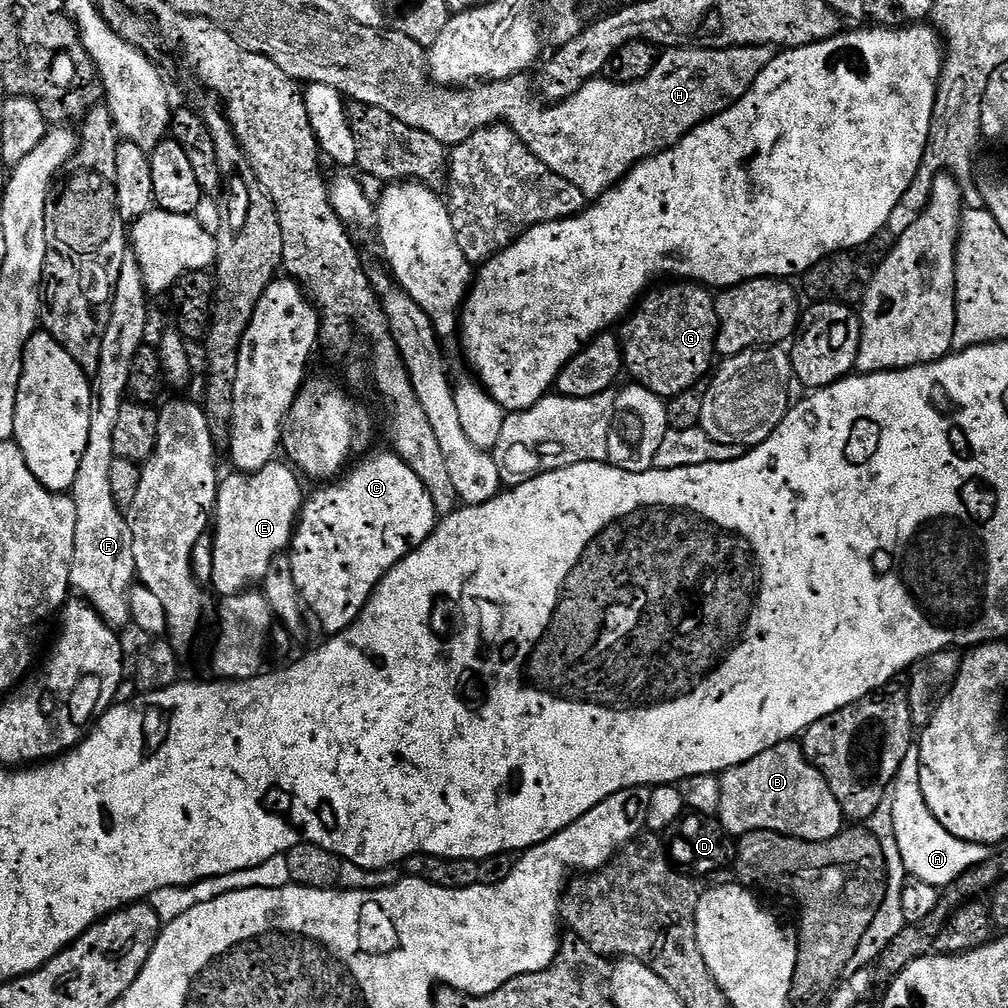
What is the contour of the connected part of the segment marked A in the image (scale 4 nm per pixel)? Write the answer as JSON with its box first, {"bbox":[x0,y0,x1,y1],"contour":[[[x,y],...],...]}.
{"bbox":[890,746,990,890],"contour":[[[913,746],[906,754],[890,792],[890,804],[891,800],[890,832],[896,836],[905,870],[911,879],[930,882],[935,888],[942,890],[947,884],[959,880],[964,873],[988,859],[990,852],[985,845],[971,844],[962,838],[954,838],[954,834],[947,832],[934,818],[922,792],[919,747]]]}

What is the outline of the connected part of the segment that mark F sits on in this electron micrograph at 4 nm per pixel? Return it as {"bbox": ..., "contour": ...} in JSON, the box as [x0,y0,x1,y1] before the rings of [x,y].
{"bbox":[70,258,150,626],"contour":[[[135,258],[125,259],[118,278],[118,286],[114,290],[110,326],[106,326],[106,338],[102,338],[100,365],[94,373],[94,407],[90,418],[90,442],[86,442],[86,454],[82,454],[82,466],[78,466],[78,478],[70,489],[78,514],[78,526],[74,536],[71,587],[75,591],[77,588],[80,591],[77,593],[93,608],[99,610],[104,619],[113,626],[121,626],[120,624],[128,624],[131,621],[129,596],[138,580],[134,562],[134,533],[128,524],[127,515],[116,502],[116,495],[112,489],[111,467],[118,458],[114,450],[114,430],[118,426],[118,414],[129,395],[130,370],[134,366],[134,358],[138,350],[146,344],[144,335],[148,332],[148,299],[150,299],[150,293],[144,284],[140,264]]]}

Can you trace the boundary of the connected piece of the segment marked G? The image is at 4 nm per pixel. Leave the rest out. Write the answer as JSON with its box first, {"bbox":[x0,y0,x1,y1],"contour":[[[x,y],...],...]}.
{"bbox":[622,282,720,398],"contour":[[[668,282],[660,287],[664,286],[657,292],[649,291],[627,317],[622,333],[623,367],[635,383],[646,386],[654,394],[671,398],[701,383],[705,379],[703,376],[707,377],[713,371],[712,359],[718,356],[716,333],[720,330],[720,319],[716,313],[716,296],[705,285],[699,282]]]}

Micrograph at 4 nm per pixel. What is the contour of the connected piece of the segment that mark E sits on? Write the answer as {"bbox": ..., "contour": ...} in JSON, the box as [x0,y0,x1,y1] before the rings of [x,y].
{"bbox":[210,462,306,597],"contour":[[[273,462],[251,474],[231,474],[219,481],[214,513],[216,536],[211,537],[214,566],[210,584],[220,591],[221,597],[259,585],[256,583],[271,570],[276,555],[291,545],[306,503],[306,491],[300,485],[297,469],[280,463]]]}

